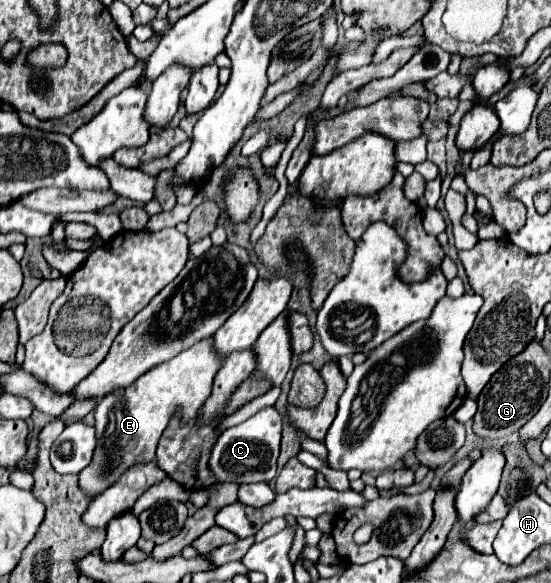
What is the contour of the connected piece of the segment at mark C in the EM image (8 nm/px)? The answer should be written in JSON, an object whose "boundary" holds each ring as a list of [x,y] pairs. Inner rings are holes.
{"boundary":[[[264,408],[246,422],[224,430],[212,450],[210,468],[218,482],[270,482],[276,476],[276,460],[280,454],[282,418],[276,408]]]}

